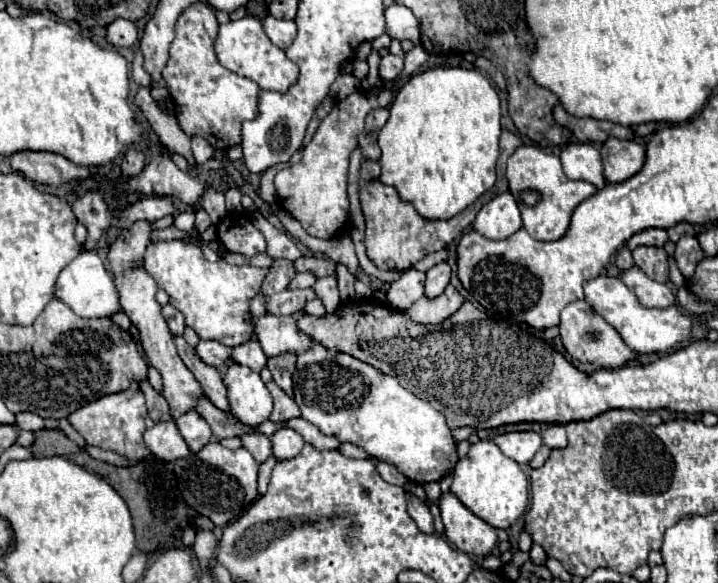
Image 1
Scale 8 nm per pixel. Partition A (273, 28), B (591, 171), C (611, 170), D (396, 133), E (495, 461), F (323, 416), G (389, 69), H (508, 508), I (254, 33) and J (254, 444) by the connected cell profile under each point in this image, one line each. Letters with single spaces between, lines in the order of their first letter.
A
B
C
D
E H
F
G
I
J

